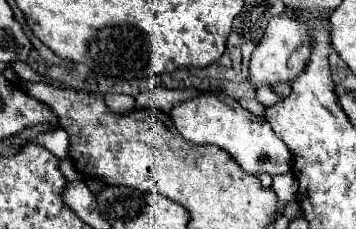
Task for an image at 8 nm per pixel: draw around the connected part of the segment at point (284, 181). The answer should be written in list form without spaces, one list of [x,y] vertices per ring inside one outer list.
[[[291,172],[283,174],[283,176],[273,176],[273,186],[271,190],[277,194],[277,212],[283,212],[287,202],[295,198],[297,194],[297,182],[295,176]]]

